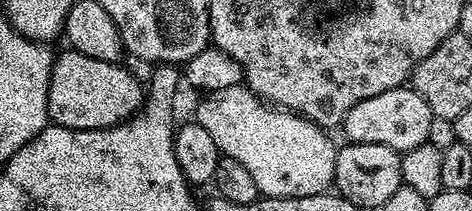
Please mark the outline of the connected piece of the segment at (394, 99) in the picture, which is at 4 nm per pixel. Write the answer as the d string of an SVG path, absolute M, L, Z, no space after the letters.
M407 85L394 88L390 92L378 92L378 96L370 96L370 100L362 100L346 112L342 123L345 139L358 144L386 144L386 148L403 152L410 148L418 148L428 142L432 109L418 92Z

